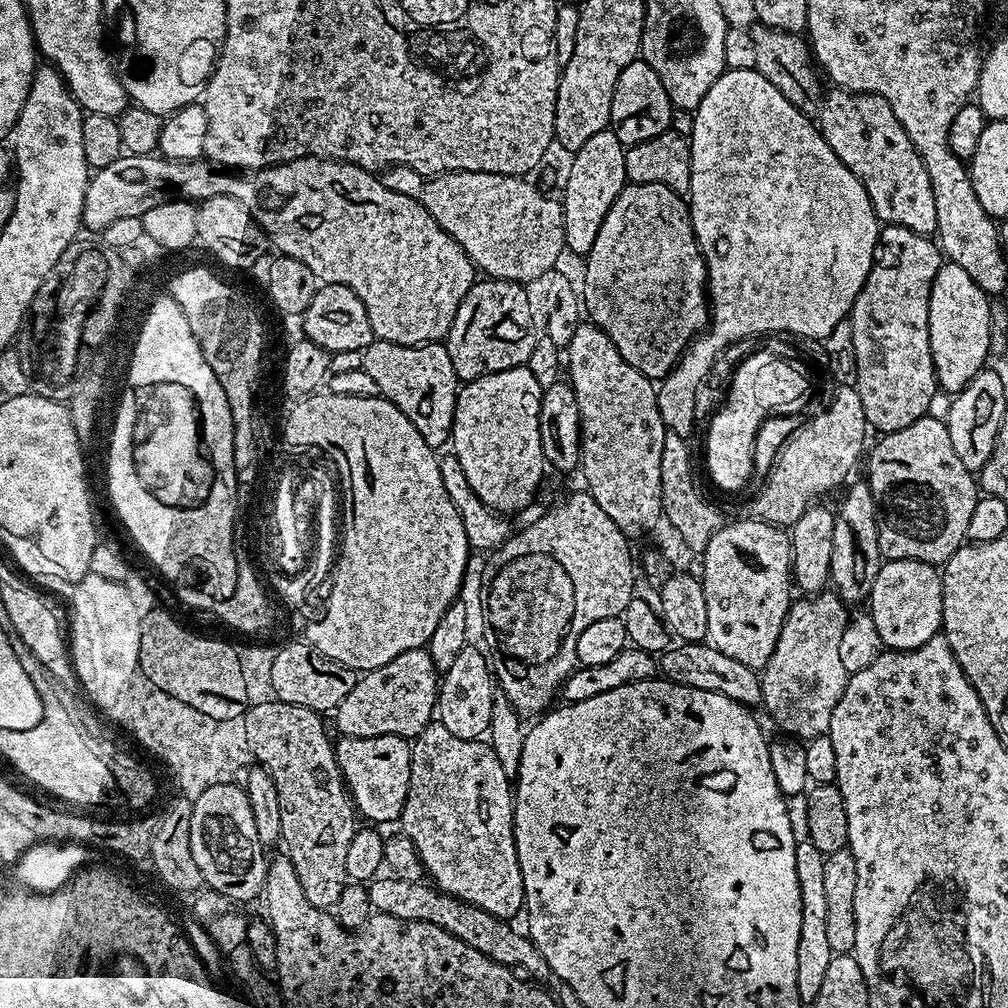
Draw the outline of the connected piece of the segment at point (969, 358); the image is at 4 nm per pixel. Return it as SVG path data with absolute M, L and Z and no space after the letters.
M944 284L944 288L931 286L930 296L930 348L934 358L937 385L948 394L960 392L979 372L985 369L987 358L990 358L990 298L986 292L972 284L972 288L956 288L956 284Z

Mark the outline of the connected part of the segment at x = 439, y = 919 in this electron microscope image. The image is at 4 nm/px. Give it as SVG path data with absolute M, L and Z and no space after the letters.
M391 874L385 875L385 877L385 880L373 879L367 885L369 906L379 915L430 922L434 926L454 934L454 938L466 942L466 946L474 946L474 950L478 950L486 958L504 964L507 968L519 970L521 973L529 972L529 974L524 974L531 977L533 981L544 982L544 979L549 979L550 973L546 958L542 958L542 954L535 944L523 931L515 932L509 921L499 920L494 914L486 914L486 910L473 904L467 904L464 900L458 900L440 891L431 883L398 880Z

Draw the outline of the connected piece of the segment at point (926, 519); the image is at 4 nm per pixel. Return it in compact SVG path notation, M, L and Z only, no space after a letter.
M932 414L919 416L910 426L906 426L897 432L886 432L879 437L880 441L876 445L871 445L870 451L866 456L866 464L868 460L868 476L866 482L870 486L872 493L876 496L876 503L888 515L888 524L892 528L900 531L900 540L904 544L908 544L908 549L902 552L903 559L921 560L923 564L933 566L944 565L949 558L965 543L968 535L968 527L970 526L970 514L974 514L974 506L978 499L978 480L970 470L966 470L966 466L962 466L962 462L958 458L958 453L954 450L954 442L950 442L950 434L948 433L948 425L943 419L935 420Z

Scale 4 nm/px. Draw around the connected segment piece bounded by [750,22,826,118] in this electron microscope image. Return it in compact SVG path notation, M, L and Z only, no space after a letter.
M759 22L753 25L750 52L754 57L756 71L761 72L774 86L778 86L781 94L798 111L803 112L809 118L815 117L823 105L826 88L820 85L822 72L813 57L809 41L803 35L794 32L767 28Z

